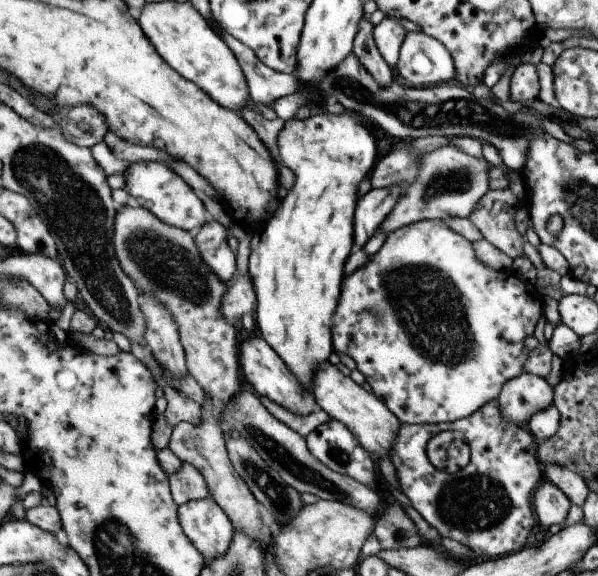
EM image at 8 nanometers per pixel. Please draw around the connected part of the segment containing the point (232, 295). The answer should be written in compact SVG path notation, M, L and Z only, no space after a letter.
M250 274L237 275L228 283L227 293L224 295L223 313L233 324L237 323L245 313L254 315L257 307L257 294Z

